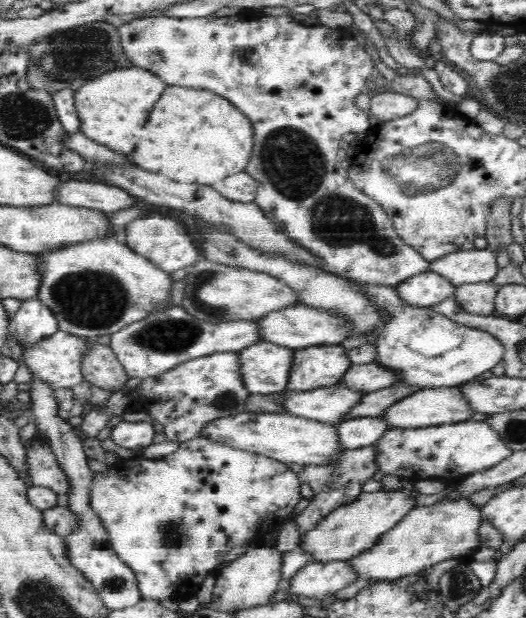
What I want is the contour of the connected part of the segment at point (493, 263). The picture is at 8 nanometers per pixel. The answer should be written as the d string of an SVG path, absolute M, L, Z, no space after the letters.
M471 245L434 260L429 270L445 275L457 286L485 282L493 280L500 271L495 257L495 252Z

